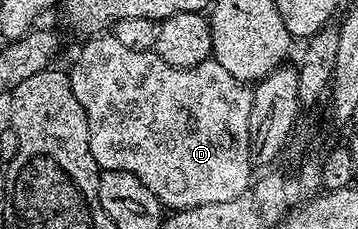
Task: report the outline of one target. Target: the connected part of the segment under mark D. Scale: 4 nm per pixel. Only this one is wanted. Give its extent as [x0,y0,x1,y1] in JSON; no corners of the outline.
[67,34,254,210]

